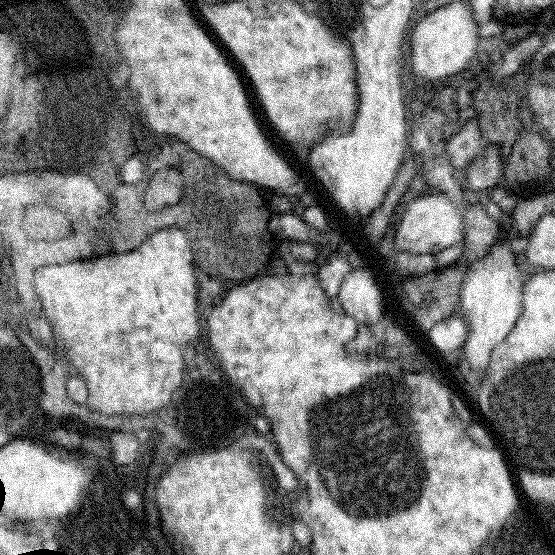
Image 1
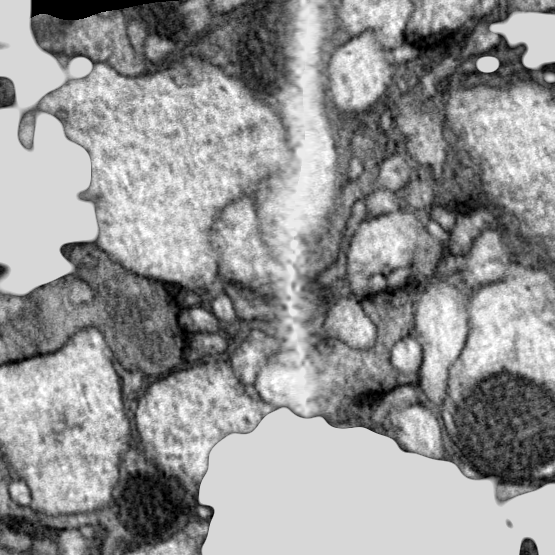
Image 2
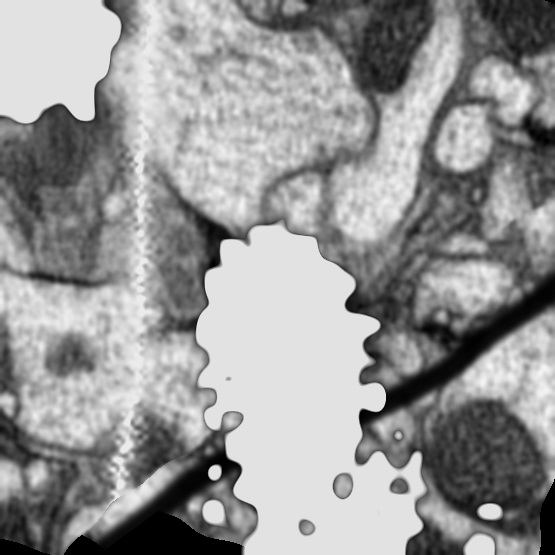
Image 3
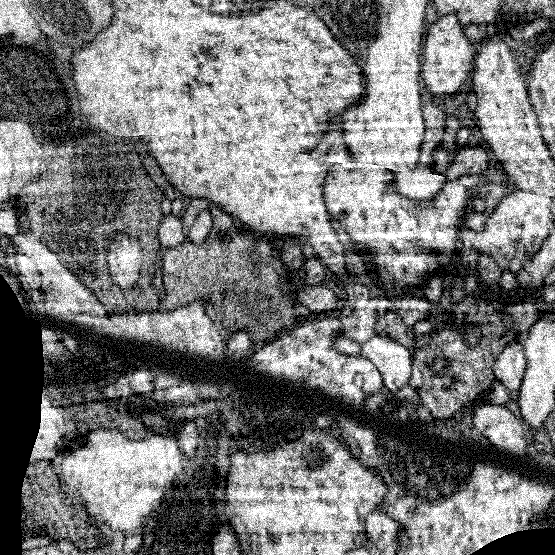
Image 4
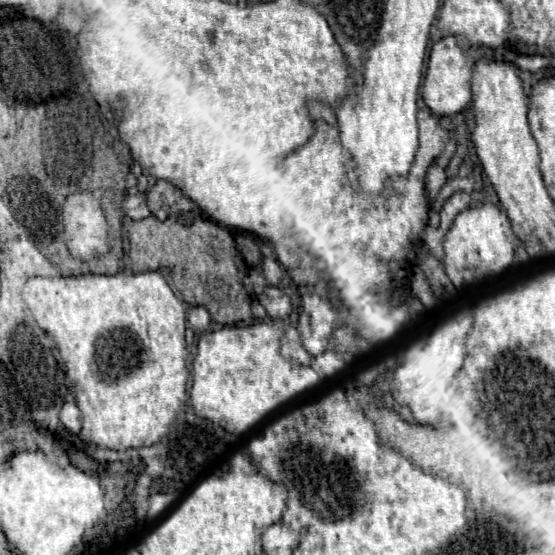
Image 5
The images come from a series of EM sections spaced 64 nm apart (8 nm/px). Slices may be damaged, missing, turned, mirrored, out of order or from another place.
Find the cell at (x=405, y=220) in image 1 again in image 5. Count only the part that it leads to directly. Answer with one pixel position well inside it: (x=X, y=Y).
(x=483, y=239)

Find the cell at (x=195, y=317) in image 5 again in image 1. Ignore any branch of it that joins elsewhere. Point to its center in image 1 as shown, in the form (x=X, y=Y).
(x=208, y=294)

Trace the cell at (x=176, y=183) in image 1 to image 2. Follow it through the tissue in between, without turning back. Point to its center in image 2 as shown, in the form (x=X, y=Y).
(x=81, y=292)

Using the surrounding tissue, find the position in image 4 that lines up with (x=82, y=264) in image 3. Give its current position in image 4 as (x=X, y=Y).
(x=152, y=293)

